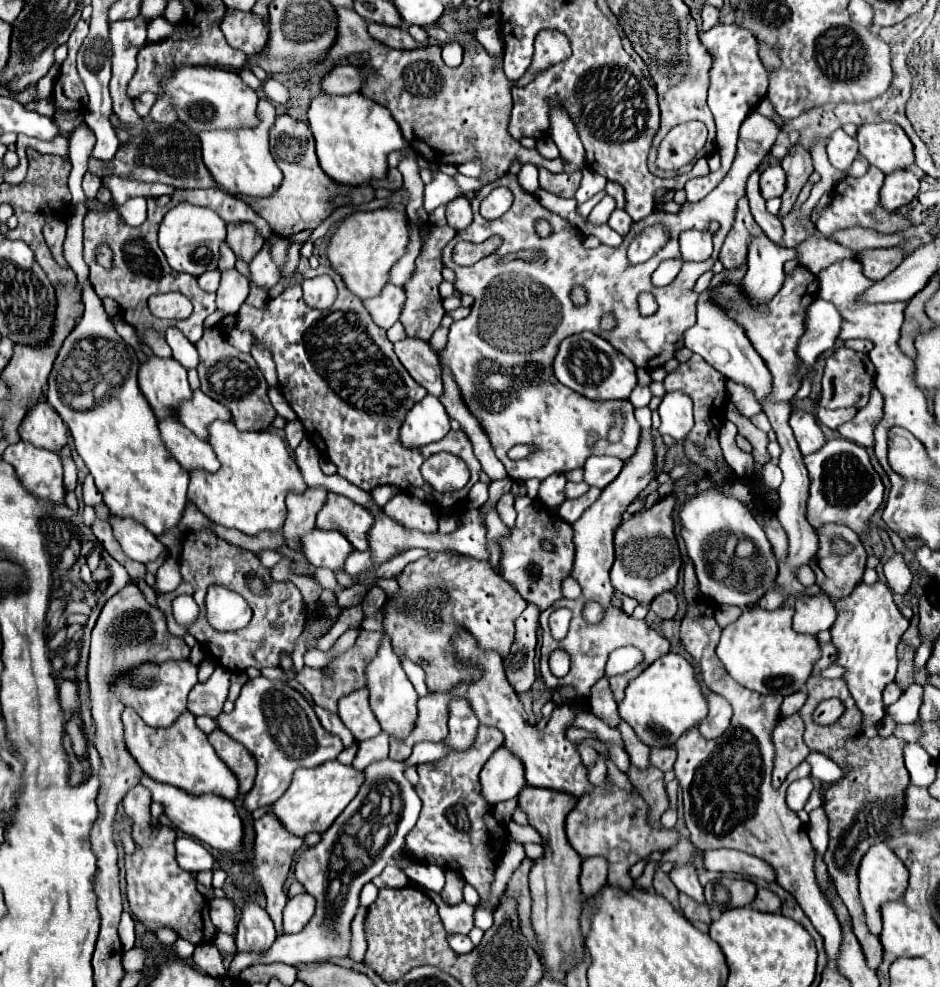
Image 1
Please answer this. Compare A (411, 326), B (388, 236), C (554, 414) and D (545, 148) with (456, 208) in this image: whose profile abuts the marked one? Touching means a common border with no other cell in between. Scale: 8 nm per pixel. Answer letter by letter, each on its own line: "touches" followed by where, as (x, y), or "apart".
A: touches (453, 228)
B: apart
C: touches (473, 217)
D: apart

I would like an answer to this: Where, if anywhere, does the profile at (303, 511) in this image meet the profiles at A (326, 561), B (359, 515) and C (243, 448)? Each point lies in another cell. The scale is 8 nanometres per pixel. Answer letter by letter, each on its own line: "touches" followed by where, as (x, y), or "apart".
A: touches (303, 536)
B: touches (320, 509)
C: touches (286, 505)

